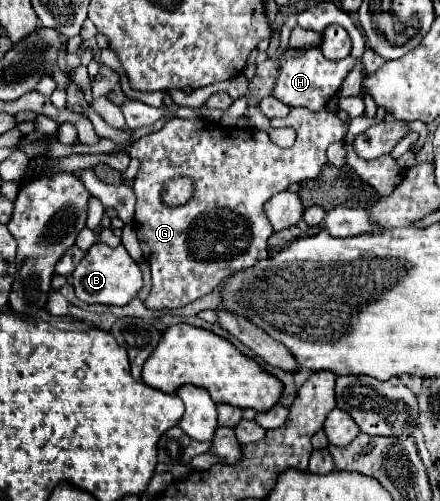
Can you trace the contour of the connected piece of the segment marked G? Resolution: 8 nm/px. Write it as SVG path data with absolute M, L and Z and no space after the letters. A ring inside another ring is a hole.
M292 109L284 119L272 119L272 127L292 127L296 131L296 141L292 147L278 147L272 143L266 131L258 129L234 129L218 127L210 121L186 121L172 119L160 131L140 137L130 147L130 157L140 159L142 167L134 177L136 193L136 231L140 239L142 253L152 269L152 289L144 305L148 309L176 309L184 307L220 287L232 275L250 269L262 259L268 259L268 237L272 227L264 215L264 203L280 191L286 191L290 183L318 177L326 159L326 149L330 143L342 141L348 133L348 123L338 115L322 109L312 113L308 109ZM176 177L186 177L194 183L194 195L184 205L166 205L160 197L164 185Z

